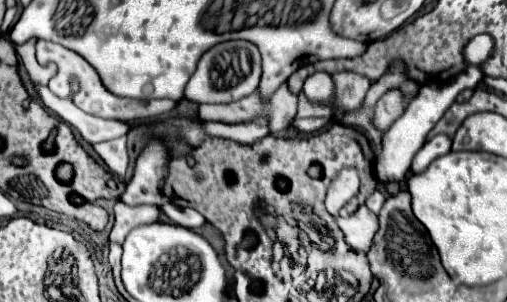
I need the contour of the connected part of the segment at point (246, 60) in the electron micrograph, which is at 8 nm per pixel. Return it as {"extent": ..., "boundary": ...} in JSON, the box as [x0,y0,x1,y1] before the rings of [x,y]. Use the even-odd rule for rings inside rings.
{"extent":[185,40,261,104],"boundary":[[[229,40],[213,46],[209,52],[203,54],[199,60],[197,72],[191,76],[187,88],[185,88],[185,98],[197,104],[205,102],[233,102],[241,100],[249,94],[253,94],[259,86],[261,80],[261,52],[257,46],[245,40]]]}

